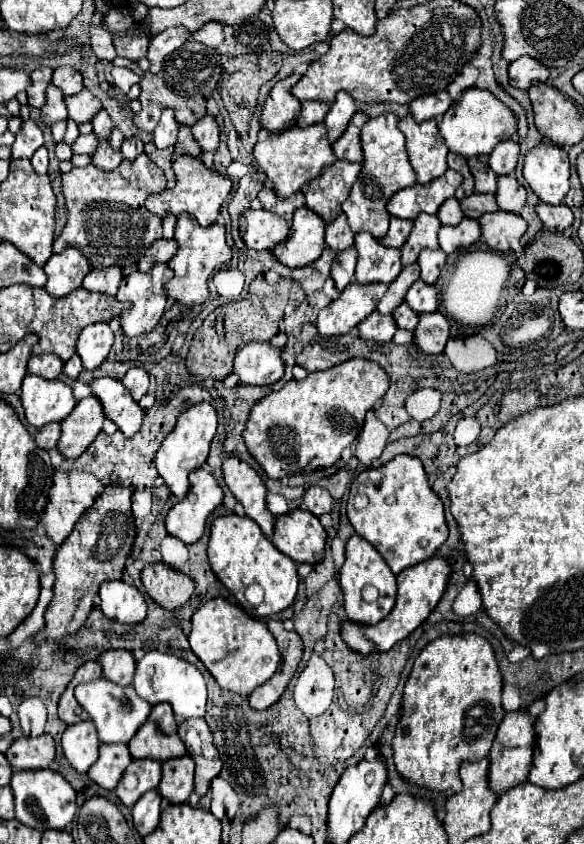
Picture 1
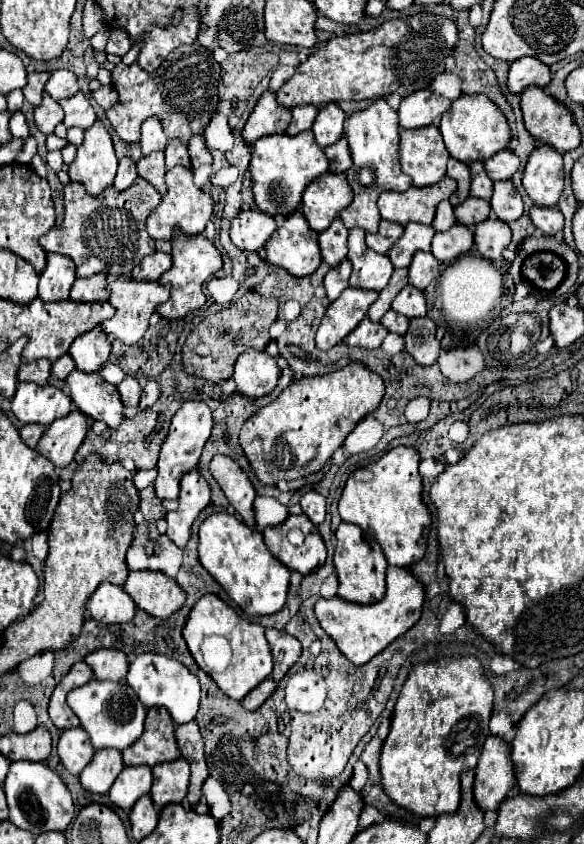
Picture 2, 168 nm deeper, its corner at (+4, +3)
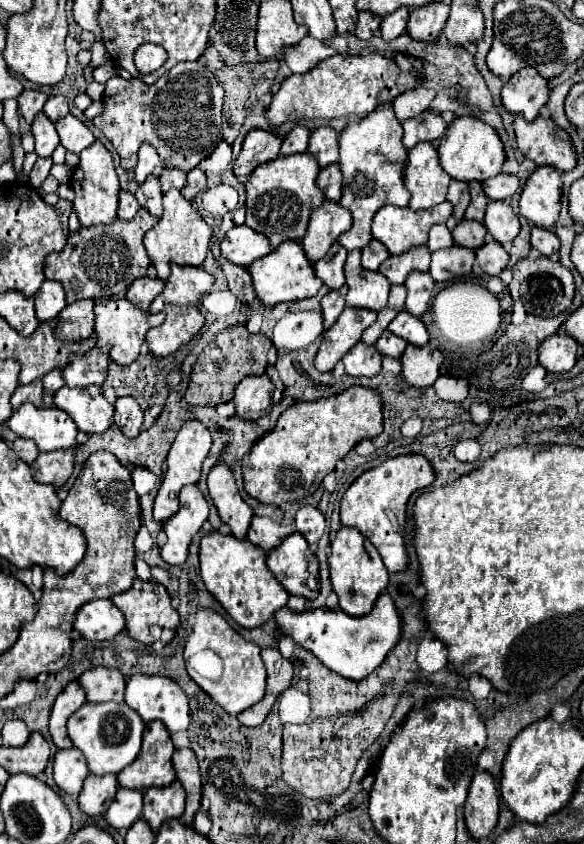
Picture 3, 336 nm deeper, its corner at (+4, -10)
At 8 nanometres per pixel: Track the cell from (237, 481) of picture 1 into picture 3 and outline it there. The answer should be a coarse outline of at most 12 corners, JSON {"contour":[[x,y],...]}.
{"contour":[[224,460],[208,474],[208,490],[232,536],[246,538],[252,508],[238,494]]}

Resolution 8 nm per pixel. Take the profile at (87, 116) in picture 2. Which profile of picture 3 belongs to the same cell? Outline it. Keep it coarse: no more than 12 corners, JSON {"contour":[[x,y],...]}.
{"contour":[[72,114],[56,122],[60,144],[80,154],[96,140]]}

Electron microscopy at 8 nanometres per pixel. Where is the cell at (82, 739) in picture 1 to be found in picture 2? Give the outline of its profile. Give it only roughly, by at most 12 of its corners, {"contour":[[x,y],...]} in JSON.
{"contour":[[82,727],[62,731],[62,765],[80,775],[92,761],[94,747]]}

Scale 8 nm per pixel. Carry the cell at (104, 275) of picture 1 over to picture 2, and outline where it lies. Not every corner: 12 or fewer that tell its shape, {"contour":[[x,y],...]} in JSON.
{"contour":[[108,277],[76,279],[72,301],[106,301]]}

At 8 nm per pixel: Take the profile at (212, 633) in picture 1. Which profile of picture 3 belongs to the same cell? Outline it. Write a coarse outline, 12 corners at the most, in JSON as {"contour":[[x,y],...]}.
{"contour":[[196,612],[186,662],[214,650],[218,680],[188,674],[228,714],[264,696],[260,648],[218,612]]}

